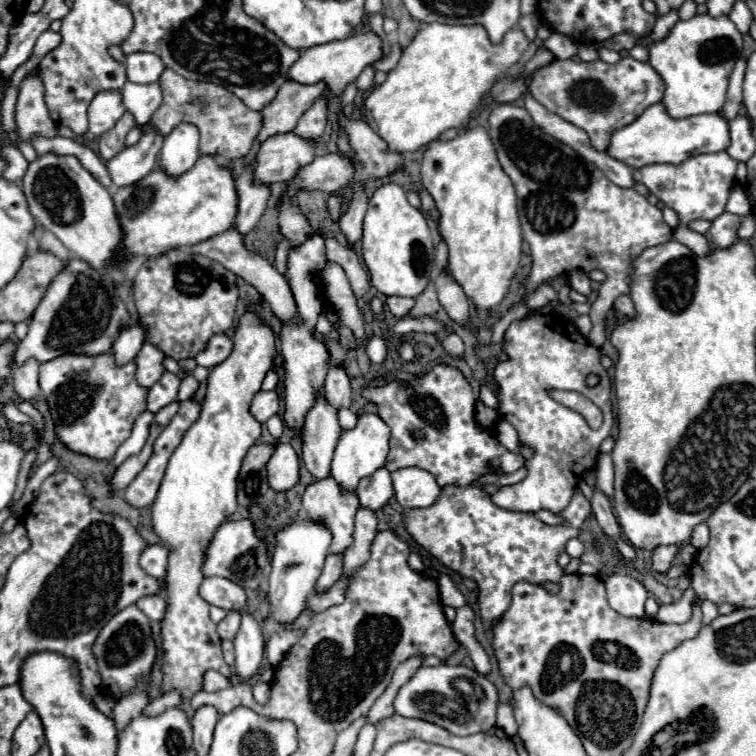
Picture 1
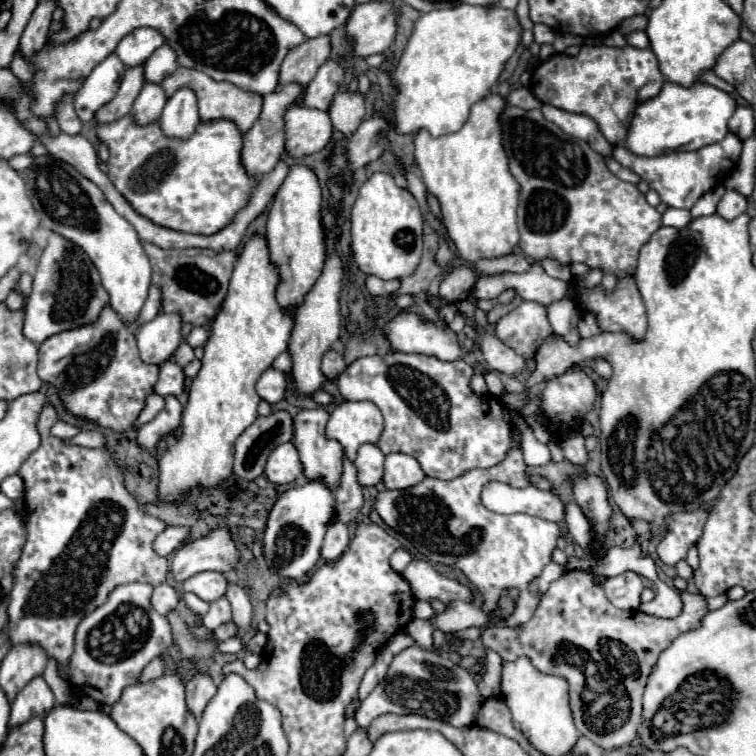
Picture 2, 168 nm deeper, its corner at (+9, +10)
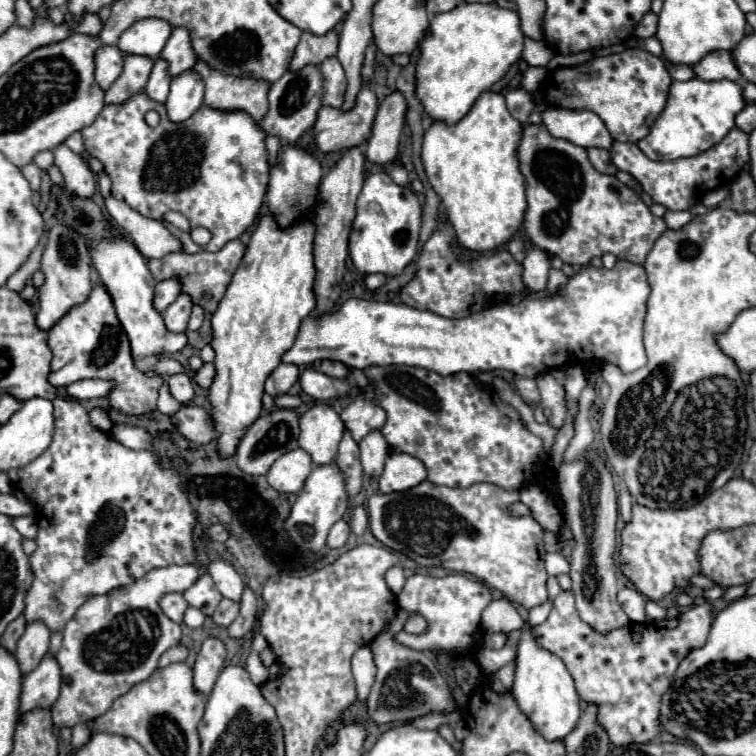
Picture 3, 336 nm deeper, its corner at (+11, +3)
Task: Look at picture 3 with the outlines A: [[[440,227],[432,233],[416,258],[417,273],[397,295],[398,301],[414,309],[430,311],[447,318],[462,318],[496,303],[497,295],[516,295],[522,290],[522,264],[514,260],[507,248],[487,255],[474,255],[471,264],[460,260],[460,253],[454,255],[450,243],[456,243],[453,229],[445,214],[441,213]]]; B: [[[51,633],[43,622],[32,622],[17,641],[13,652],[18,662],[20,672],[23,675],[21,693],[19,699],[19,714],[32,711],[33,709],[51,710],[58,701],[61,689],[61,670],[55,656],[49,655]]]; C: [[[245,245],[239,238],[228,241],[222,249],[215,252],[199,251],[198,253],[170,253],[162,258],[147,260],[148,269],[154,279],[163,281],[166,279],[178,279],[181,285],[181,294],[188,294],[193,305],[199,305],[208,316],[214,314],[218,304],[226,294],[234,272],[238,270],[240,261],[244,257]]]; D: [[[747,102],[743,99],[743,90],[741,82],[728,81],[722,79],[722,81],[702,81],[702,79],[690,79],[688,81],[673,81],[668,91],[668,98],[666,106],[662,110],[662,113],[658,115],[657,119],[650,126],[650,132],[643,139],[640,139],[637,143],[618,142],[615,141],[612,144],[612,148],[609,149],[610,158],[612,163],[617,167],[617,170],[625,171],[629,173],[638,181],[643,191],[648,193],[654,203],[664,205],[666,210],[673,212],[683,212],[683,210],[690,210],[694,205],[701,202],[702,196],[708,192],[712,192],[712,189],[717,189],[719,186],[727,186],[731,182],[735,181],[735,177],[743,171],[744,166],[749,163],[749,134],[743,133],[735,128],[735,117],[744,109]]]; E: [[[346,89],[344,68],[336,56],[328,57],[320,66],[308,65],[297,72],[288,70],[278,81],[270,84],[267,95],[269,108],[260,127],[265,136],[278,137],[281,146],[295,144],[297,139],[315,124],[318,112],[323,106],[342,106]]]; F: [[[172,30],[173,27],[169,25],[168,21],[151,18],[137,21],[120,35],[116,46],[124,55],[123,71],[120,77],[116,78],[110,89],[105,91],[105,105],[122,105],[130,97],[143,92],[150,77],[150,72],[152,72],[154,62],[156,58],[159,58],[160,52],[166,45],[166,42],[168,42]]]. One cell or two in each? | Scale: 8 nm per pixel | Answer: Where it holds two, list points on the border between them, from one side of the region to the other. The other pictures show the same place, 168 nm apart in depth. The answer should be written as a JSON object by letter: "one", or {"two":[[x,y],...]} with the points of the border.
{"A":"one","B":{"two":[[48,654],[36,666],[23,676]]},"C":"one","D":{"two":[[734,128],[715,145],[702,152],[670,160],[651,160],[636,145],[637,143]]},"E":{"two":[[319,66],[322,77],[322,106]]},"F":{"two":[[124,56],[134,53],[149,56],[154,60]]}}

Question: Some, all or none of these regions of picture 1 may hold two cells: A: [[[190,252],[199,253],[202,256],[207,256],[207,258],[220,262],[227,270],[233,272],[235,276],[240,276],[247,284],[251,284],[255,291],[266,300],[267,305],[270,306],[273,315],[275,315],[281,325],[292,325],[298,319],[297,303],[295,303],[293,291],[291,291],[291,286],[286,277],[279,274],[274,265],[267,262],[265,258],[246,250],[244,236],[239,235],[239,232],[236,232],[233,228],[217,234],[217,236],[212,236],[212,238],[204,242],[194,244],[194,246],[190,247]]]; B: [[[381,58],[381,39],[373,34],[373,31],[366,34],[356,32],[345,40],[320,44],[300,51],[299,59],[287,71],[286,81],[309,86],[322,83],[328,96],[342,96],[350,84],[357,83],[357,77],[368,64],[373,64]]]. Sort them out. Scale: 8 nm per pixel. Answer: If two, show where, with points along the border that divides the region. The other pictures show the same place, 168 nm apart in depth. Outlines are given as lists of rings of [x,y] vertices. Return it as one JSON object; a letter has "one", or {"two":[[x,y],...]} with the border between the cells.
{"A":"one","B":"one"}

